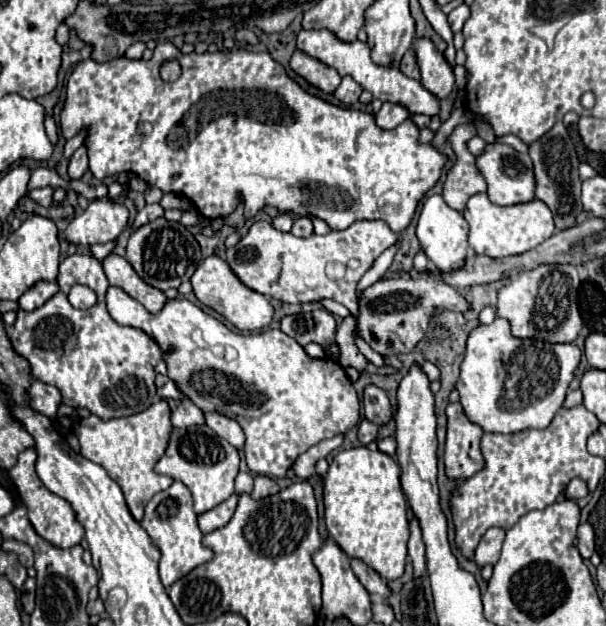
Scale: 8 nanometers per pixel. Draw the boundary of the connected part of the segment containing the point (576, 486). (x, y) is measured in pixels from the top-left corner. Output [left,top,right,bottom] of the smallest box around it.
[567,477,587,499]

